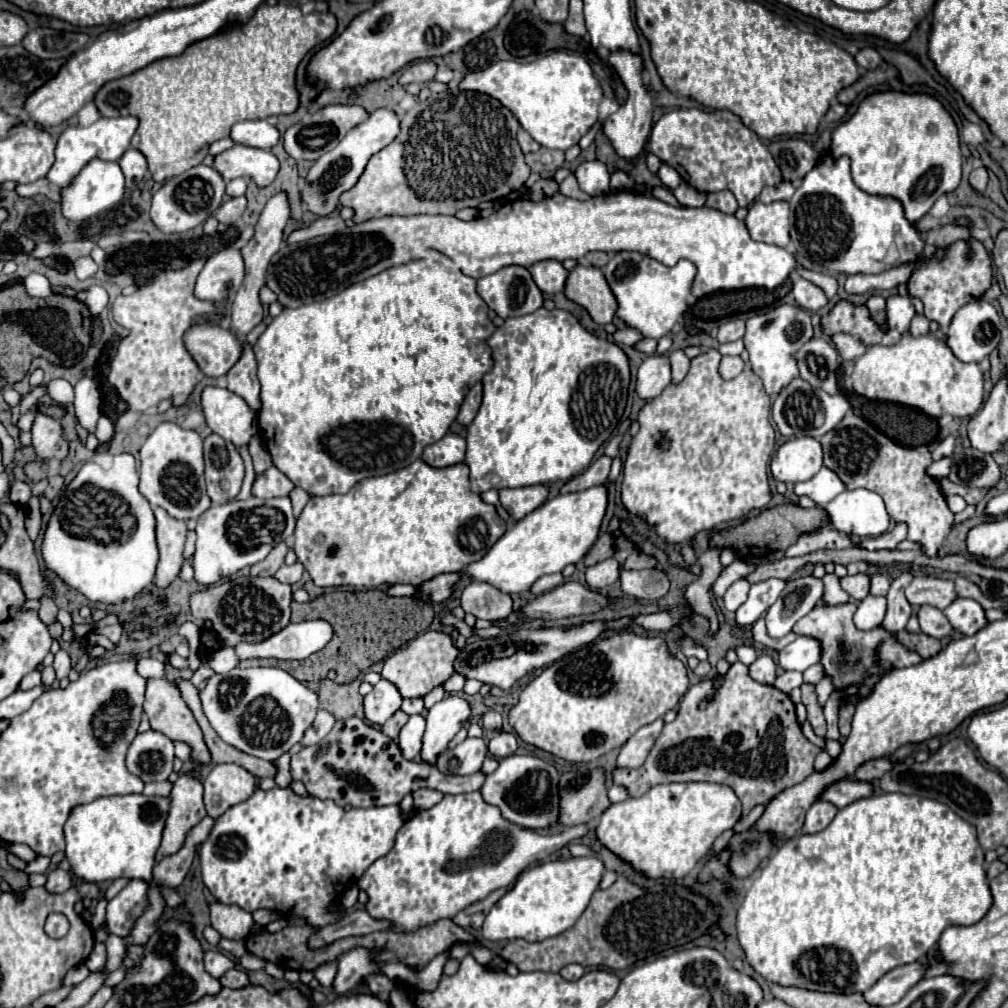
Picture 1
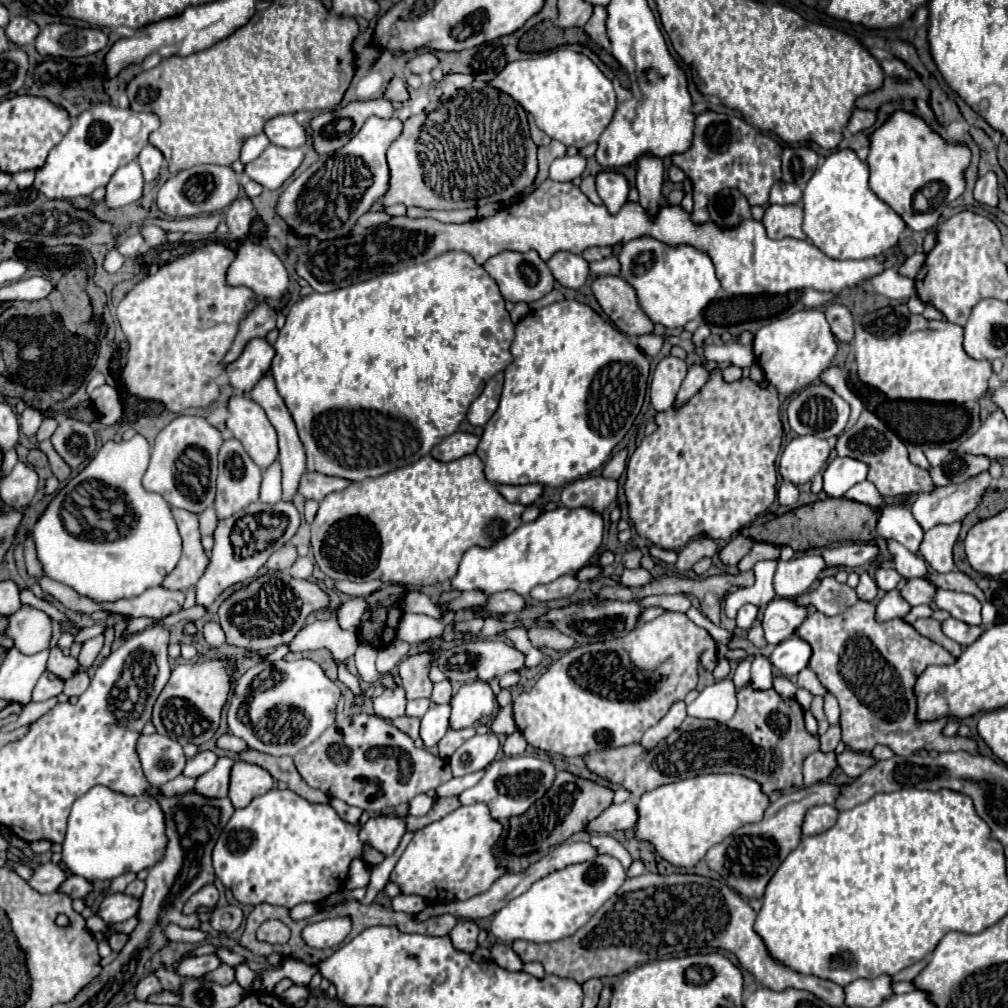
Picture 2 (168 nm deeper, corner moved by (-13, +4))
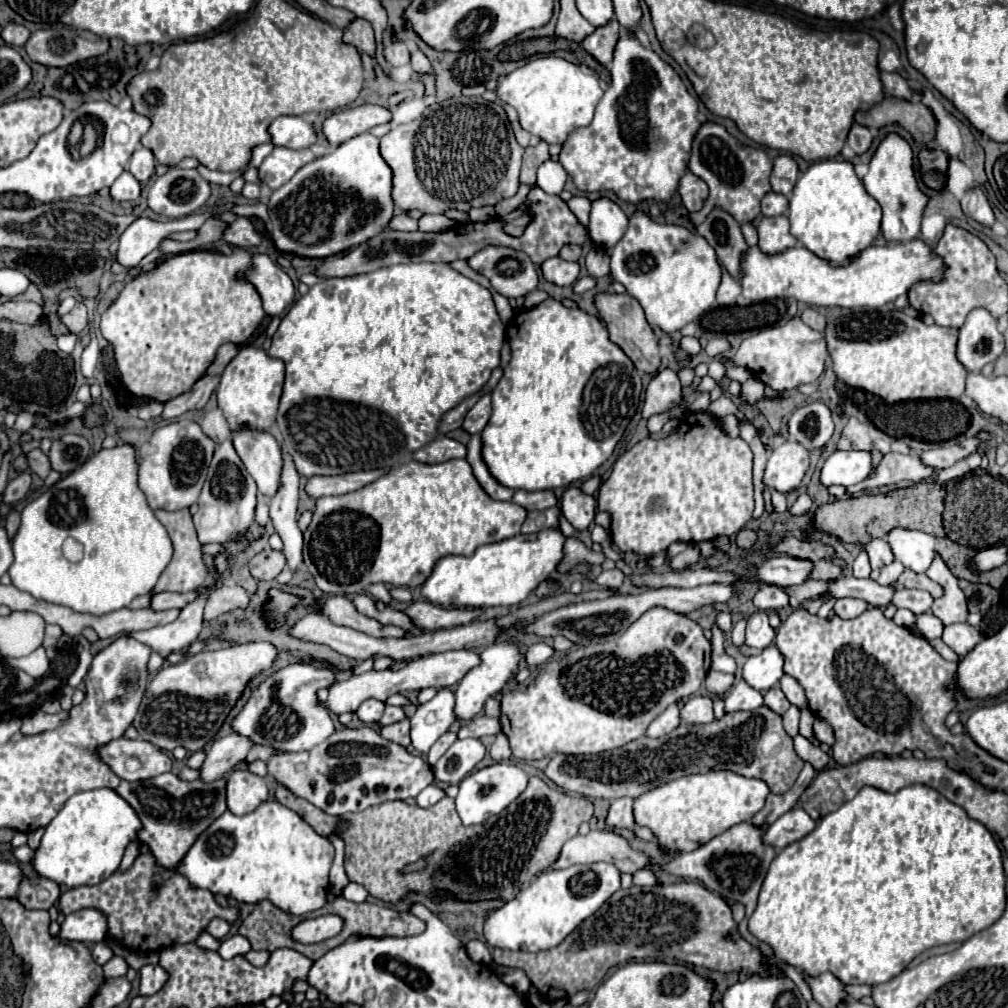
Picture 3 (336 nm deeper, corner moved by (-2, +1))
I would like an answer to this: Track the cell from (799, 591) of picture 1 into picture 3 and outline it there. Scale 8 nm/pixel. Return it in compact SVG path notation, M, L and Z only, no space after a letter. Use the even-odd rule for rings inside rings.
M755 611L747 619L745 643L757 649L765 649L775 641L775 629L769 625L769 615L765 611Z

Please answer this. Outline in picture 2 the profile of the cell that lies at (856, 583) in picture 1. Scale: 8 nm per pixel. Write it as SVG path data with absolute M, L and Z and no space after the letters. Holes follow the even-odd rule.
M860 574L860 584L856 588L856 594L858 594L860 600L872 602L876 598L876 594L878 594L878 586L876 586L874 578L870 578L868 574Z

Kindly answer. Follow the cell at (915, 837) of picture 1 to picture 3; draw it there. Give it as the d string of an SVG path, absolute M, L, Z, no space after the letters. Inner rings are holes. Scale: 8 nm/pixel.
M909 785L897 793L887 793L875 787L863 787L851 801L845 801L837 811L825 815L807 837L783 847L777 853L763 881L757 909L749 917L749 933L757 941L767 943L777 959L797 967L809 977L817 977L829 971L849 985L863 985L863 983L879 985L897 977L923 951L945 943L961 943L971 935L987 929L1003 915L1003 911L1005 911L1005 873L1001 865L1001 851L993 835L985 829L985 825L971 819L965 813L965 809L951 803L947 797L943 797L939 791L927 785Z

